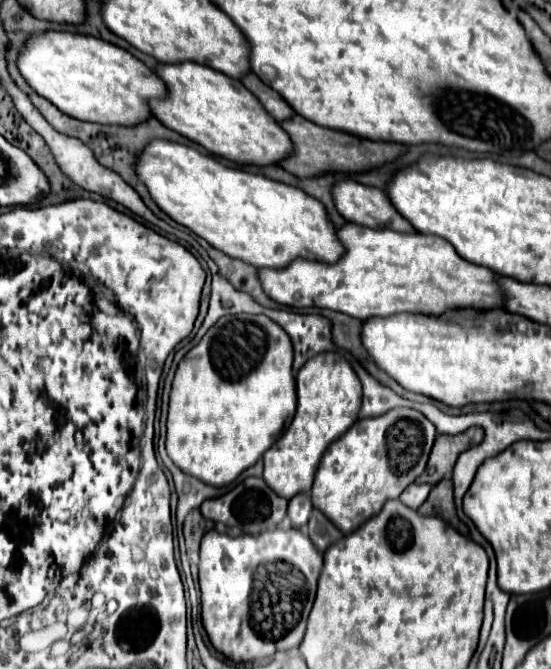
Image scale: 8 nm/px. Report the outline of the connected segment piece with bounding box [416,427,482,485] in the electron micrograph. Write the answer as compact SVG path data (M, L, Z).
M472 427L460 435L438 435L432 447L426 471L416 481L436 485L444 477L450 477L460 453L480 443L480 439L482 439L482 429L478 427Z

